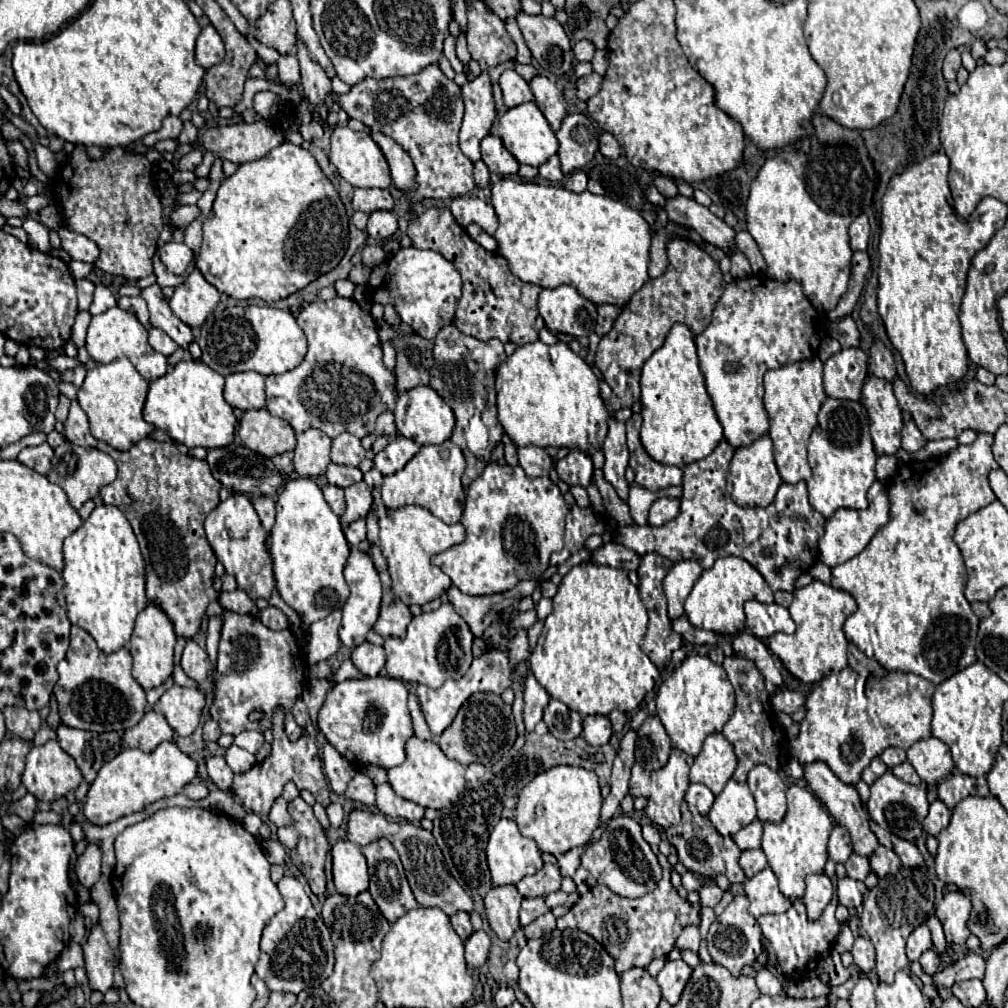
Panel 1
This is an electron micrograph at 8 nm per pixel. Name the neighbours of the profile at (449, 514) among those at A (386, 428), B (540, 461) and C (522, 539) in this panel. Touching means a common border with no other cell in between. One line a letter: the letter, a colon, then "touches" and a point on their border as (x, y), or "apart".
A: apart
B: apart
C: touches (463, 505)

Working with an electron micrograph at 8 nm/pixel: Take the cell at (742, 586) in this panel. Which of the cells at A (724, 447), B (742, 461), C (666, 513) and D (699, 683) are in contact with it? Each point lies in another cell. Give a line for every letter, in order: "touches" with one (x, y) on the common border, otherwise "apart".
A: touches (749, 564)
B: apart
C: apart
D: apart

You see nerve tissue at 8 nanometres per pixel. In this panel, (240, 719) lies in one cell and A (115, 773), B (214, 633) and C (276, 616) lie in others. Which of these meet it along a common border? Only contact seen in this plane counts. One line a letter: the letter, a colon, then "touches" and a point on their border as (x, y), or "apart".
A: apart
B: touches (219, 641)
C: touches (271, 628)

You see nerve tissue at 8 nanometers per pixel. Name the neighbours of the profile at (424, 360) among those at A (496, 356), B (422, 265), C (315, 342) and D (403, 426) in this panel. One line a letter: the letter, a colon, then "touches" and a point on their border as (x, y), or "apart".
A: touches (433, 362)
B: touches (422, 336)
C: touches (394, 383)
D: touches (412, 388)

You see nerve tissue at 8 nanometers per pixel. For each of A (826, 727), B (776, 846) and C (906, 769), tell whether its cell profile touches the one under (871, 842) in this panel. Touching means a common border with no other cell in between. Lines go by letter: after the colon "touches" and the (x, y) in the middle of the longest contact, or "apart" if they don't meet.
A: touches (831, 770)
B: touches (823, 806)
C: apart

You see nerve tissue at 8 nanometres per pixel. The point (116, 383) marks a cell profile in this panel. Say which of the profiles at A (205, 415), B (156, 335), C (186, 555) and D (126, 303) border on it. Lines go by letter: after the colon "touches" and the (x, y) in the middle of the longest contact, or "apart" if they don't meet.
A: touches (143, 407)
B: apart
C: touches (103, 440)
D: apart

